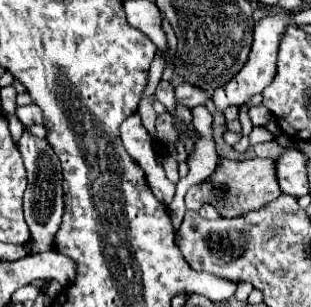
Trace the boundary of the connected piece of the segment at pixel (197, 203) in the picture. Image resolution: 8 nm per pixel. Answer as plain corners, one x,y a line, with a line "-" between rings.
254,157
250,161
222,159
220,167
216,167
216,171
210,175
206,183
188,189
184,201
187,209
198,210
204,203
212,203
222,217
238,217
272,203
280,195
282,189
276,181
276,159

